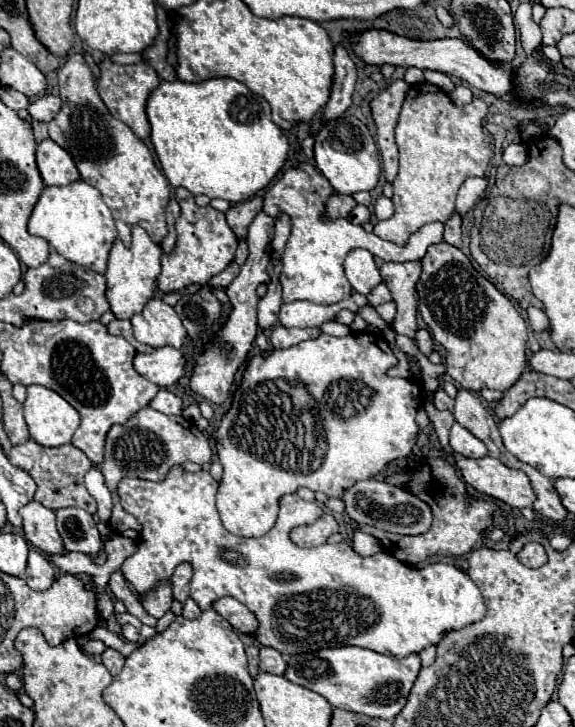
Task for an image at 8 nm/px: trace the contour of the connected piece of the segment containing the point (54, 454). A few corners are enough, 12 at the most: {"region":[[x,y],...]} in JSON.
{"region":[[72,443],[14,445],[12,465],[38,485],[34,499],[54,511],[96,513],[84,487],[92,461]]}

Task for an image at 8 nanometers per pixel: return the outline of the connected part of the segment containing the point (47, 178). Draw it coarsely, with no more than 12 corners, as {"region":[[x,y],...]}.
{"region":[[52,139],[36,149],[46,185],[80,179],[74,159]]}

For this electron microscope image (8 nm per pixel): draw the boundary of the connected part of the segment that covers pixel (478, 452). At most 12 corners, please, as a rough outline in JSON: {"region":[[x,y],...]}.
{"region":[[458,423],[450,445],[466,457],[484,457],[486,445]]}

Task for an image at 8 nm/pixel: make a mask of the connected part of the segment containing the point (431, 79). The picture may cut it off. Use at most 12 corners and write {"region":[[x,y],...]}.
{"region":[[424,71],[424,79],[446,93],[454,89],[450,77],[440,71]]}

